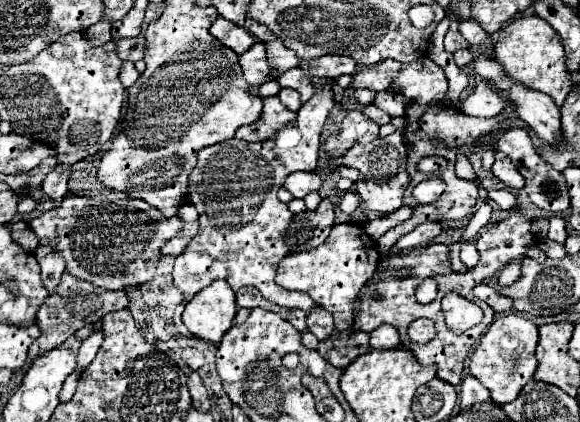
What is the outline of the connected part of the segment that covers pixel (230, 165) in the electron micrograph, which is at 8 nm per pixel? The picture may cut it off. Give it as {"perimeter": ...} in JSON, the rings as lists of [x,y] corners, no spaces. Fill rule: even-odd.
{"perimeter":[[[330,84],[316,90],[316,94],[296,112],[296,118],[280,128],[272,138],[264,142],[240,142],[236,138],[208,146],[198,152],[198,164],[188,176],[188,200],[198,210],[198,234],[190,240],[186,250],[176,258],[174,264],[174,286],[180,288],[186,298],[194,298],[202,288],[206,288],[214,280],[226,280],[230,288],[236,292],[242,286],[254,286],[260,290],[260,294],[270,300],[272,304],[284,306],[284,308],[300,308],[304,312],[312,310],[316,306],[312,300],[308,300],[308,294],[304,292],[290,292],[274,284],[276,266],[278,262],[292,252],[292,248],[286,242],[286,232],[294,220],[292,212],[286,204],[278,200],[278,190],[282,188],[288,174],[296,170],[314,170],[318,164],[318,148],[320,148],[320,132],[328,118],[328,112],[334,106],[334,92]]]}

